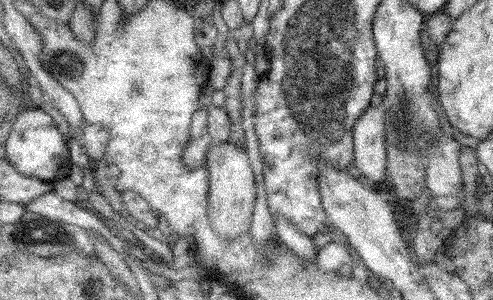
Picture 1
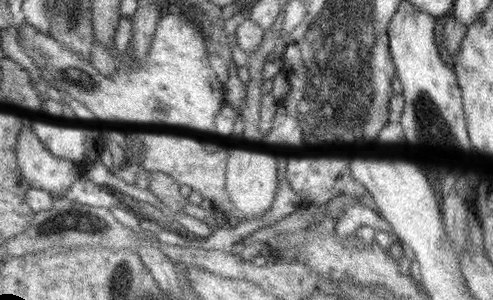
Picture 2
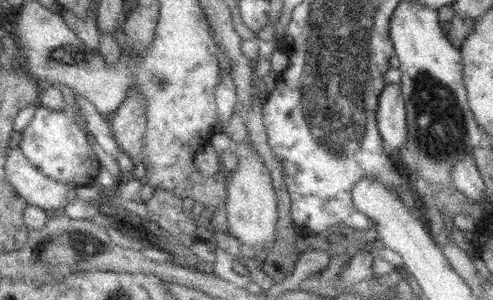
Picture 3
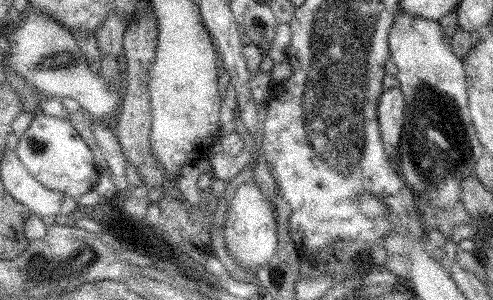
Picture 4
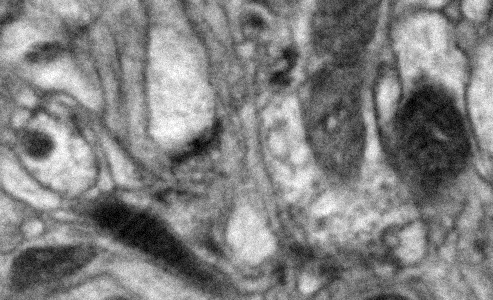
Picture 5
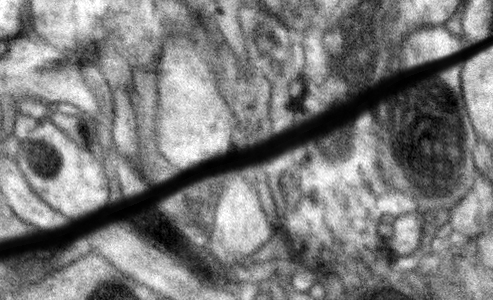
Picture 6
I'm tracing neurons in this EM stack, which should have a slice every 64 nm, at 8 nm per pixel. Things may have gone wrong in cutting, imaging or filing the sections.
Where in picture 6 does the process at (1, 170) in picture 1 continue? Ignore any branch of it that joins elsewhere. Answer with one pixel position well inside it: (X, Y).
(26, 205)

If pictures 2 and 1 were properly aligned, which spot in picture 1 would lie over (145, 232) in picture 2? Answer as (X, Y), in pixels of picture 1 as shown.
(118, 252)

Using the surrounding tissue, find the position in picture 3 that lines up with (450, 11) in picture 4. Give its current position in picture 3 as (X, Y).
(449, 3)

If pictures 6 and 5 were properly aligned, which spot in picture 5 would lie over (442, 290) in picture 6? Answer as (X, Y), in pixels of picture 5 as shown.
(449, 298)

